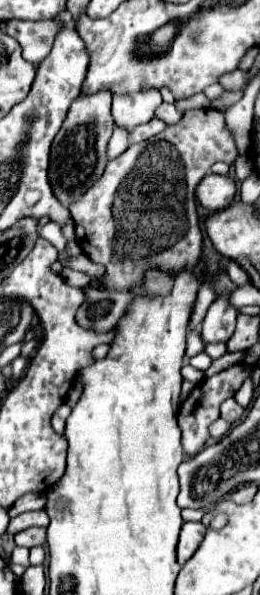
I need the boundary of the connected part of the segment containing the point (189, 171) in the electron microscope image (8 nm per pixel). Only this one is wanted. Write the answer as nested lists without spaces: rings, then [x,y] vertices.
[[[212,108],[186,110],[180,122],[166,126],[166,130],[146,142],[128,146],[124,154],[110,160],[104,174],[96,186],[88,188],[80,202],[68,206],[70,216],[76,224],[76,242],[86,252],[86,256],[98,264],[106,266],[104,284],[114,290],[128,290],[134,284],[142,284],[142,274],[146,268],[158,266],[162,270],[180,270],[184,266],[194,268],[202,254],[202,232],[194,204],[194,190],[200,180],[210,172],[214,162],[232,164],[236,158],[236,144],[224,126],[224,114]]]

